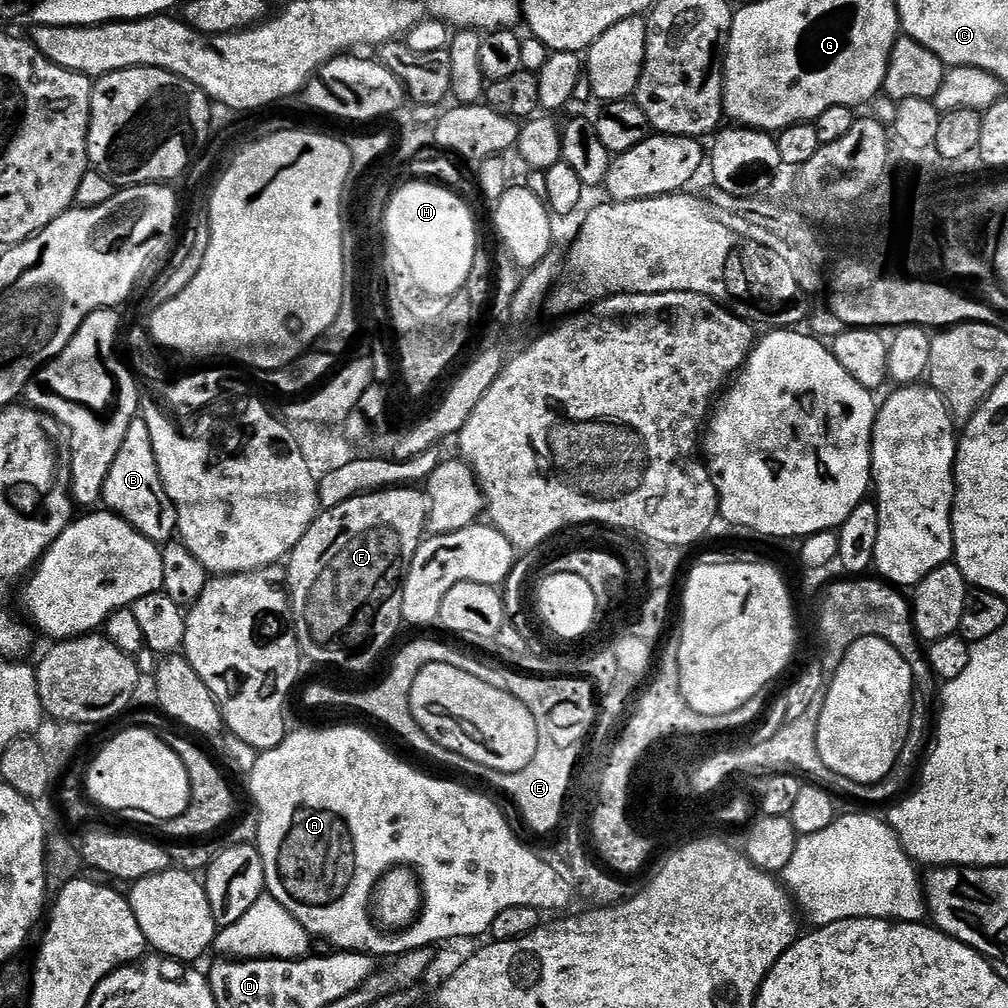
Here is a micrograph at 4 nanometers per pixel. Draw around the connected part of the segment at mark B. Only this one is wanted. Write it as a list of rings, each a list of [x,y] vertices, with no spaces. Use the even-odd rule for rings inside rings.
[[[143,418],[132,420],[130,422],[130,430],[126,430],[126,442],[122,442],[122,450],[118,450],[118,458],[114,458],[114,466],[110,466],[110,474],[106,474],[102,504],[107,511],[114,512],[117,516],[121,516],[122,519],[127,522],[127,524],[133,524],[134,527],[136,527],[136,529],[147,538],[147,540],[151,540],[152,543],[157,546],[168,544],[168,542],[177,535],[178,529],[176,526],[176,507],[174,506],[174,502],[170,502],[170,498],[162,486],[162,478],[158,474],[158,462],[154,458],[154,442],[150,440],[150,430],[146,428],[146,422],[143,420]]]

